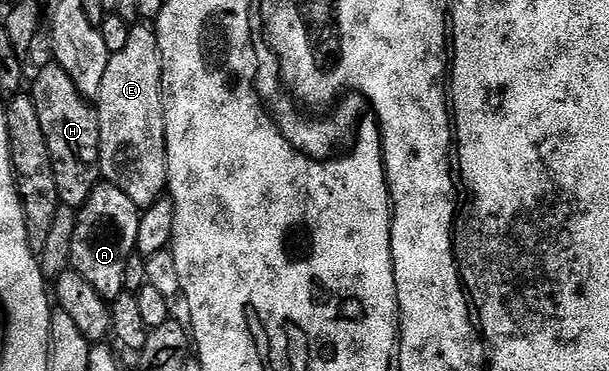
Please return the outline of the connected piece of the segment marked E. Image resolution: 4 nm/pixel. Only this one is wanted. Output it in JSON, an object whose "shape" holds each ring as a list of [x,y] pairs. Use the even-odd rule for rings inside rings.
{"shape":[[[137,23],[129,30],[129,38],[123,51],[112,54],[107,63],[107,72],[103,74],[103,83],[99,83],[99,95],[95,99],[95,108],[97,110],[97,122],[99,123],[99,151],[101,152],[101,177],[106,182],[115,187],[119,187],[119,191],[123,191],[123,195],[127,195],[127,199],[131,199],[131,203],[135,203],[137,208],[145,210],[151,207],[151,203],[155,203],[166,192],[169,184],[169,164],[167,163],[167,143],[165,142],[165,108],[163,107],[163,91],[161,90],[161,56],[159,55],[159,43],[157,42],[156,32],[152,28],[149,29],[145,23]]]}

